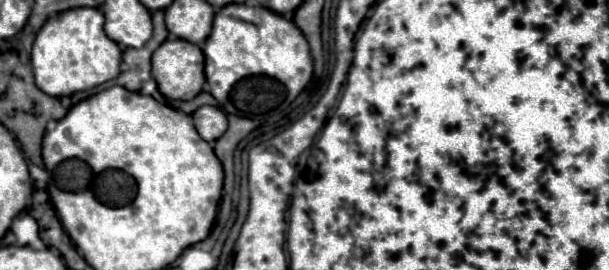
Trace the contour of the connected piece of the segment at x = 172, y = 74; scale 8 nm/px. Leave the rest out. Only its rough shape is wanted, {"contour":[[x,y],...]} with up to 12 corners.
{"contour":[[166,39],[152,77],[166,99],[194,99],[204,85],[202,49]]}

